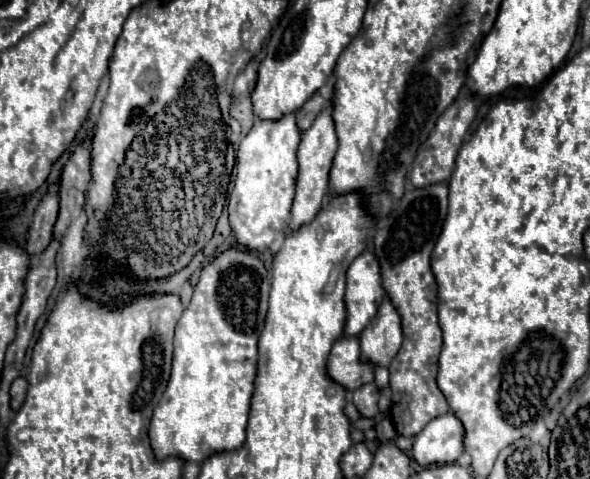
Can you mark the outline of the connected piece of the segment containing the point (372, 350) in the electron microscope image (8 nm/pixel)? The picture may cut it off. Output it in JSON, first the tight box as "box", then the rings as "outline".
{"box":[360,297,402,367],"outline":[[[386,297],[374,319],[360,333],[360,359],[378,367],[388,367],[402,345],[400,315]]]}

